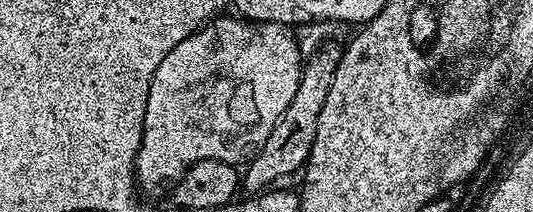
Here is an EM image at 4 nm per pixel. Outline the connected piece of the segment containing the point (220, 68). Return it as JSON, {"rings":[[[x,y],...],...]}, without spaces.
{"rings":[[[217,16],[211,22],[206,23],[198,32],[186,36],[186,40],[182,40],[182,44],[178,44],[178,48],[173,48],[166,55],[166,60],[162,60],[162,64],[158,64],[158,68],[154,72],[154,80],[150,80],[150,96],[146,96],[146,120],[142,132],[142,144],[136,157],[136,169],[134,171],[134,178],[139,189],[140,186],[144,190],[156,190],[159,186],[164,185],[167,187],[169,185],[168,178],[172,178],[171,180],[179,179],[188,167],[195,162],[201,162],[203,158],[213,158],[233,164],[251,162],[253,156],[259,154],[262,144],[266,144],[266,139],[270,136],[270,128],[274,128],[274,124],[278,124],[282,112],[286,112],[290,100],[294,100],[294,92],[298,92],[302,55],[297,35],[289,27],[280,26],[276,22],[250,22],[239,16],[224,17]]]}

